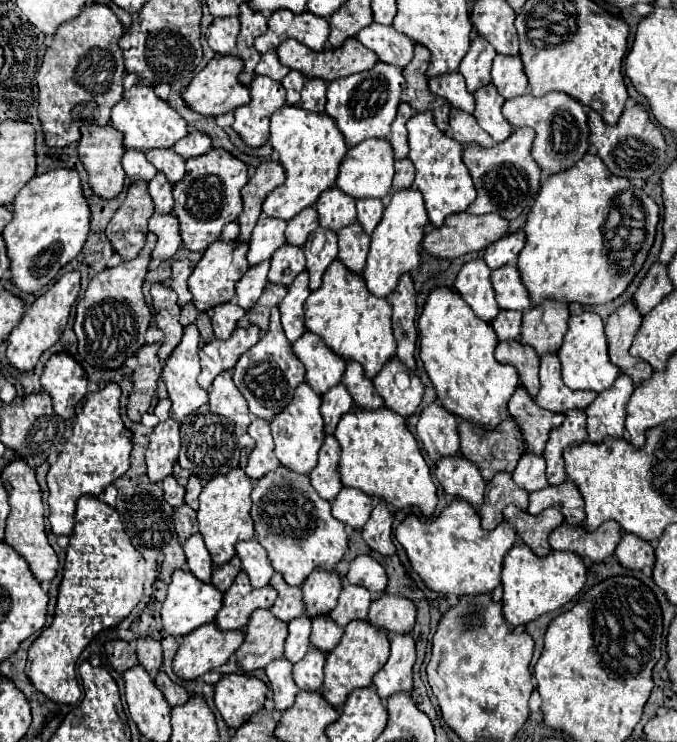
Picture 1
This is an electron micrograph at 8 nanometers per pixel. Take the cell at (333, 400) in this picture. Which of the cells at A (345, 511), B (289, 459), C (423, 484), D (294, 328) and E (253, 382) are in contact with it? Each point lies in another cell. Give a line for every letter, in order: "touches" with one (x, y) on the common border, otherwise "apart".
A: apart
B: touches (322, 416)
C: touches (340, 419)
D: apart
E: apart

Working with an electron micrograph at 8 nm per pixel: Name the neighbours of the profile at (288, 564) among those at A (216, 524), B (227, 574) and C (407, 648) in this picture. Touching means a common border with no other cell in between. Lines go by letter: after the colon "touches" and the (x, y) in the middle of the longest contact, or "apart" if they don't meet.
A: touches (250, 509)
B: apart
C: apart

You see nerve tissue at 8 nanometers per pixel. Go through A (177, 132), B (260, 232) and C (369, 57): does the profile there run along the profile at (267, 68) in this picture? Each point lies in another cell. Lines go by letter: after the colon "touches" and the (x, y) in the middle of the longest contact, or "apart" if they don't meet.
A: apart
B: apart
C: touches (280, 61)

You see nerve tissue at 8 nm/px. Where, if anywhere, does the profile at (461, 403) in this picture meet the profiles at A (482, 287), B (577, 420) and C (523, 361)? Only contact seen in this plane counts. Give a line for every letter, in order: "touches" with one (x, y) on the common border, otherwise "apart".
A: touches (470, 307)
B: apart
C: touches (506, 364)

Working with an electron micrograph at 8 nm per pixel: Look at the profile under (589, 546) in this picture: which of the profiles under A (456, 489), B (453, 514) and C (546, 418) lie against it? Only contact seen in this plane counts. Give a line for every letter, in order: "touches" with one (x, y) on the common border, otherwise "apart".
A: apart
B: apart
C: apart

